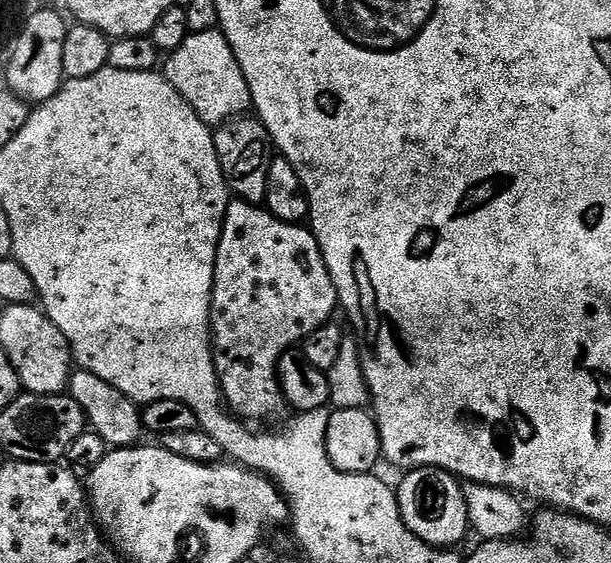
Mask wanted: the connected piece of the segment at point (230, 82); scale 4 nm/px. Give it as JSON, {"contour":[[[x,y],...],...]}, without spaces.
{"contour":[[[223,31],[190,33],[167,59],[162,67],[164,78],[174,85],[174,89],[178,89],[178,93],[196,110],[203,123],[219,125],[253,110],[250,85],[246,85],[246,77]]]}

